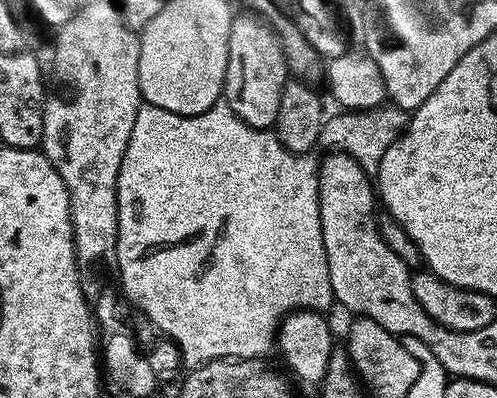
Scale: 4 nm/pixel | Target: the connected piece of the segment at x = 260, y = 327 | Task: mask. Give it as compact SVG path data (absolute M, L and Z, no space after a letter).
M220 102L209 110L205 110L196 116L178 116L169 110L161 110L157 106L144 103L137 110L137 122L133 122L133 134L129 138L129 146L125 150L125 158L121 158L121 170L117 178L117 206L119 207L119 241L115 243L115 259L114 263L119 264L119 280L123 283L123 292L160 328L164 337L170 338L179 347L182 356L182 363L188 369L200 368L201 365L209 363L211 360L258 360L266 357L267 351L274 349L277 344L277 333L279 331L279 323L286 318L291 312L322 312L328 311L327 307L335 304L335 295L333 294L333 286L329 282L329 262L325 254L325 242L321 238L321 210L319 209L319 160L314 155L304 154L302 152L290 152L280 140L275 137L274 131L265 128L254 128L245 122L241 122L241 118L237 118L237 114L233 114L233 110L229 110L229 106L225 102Z

